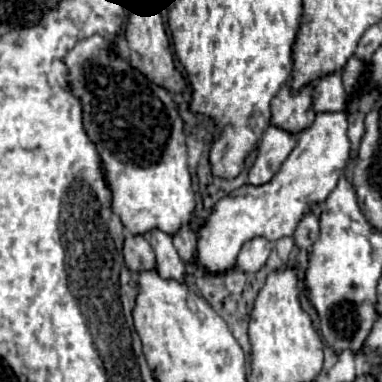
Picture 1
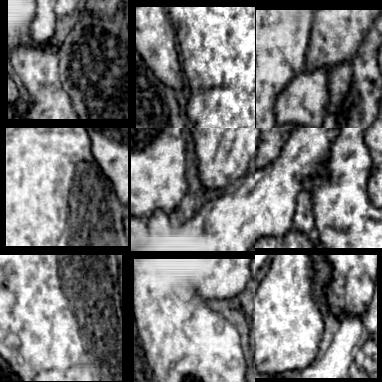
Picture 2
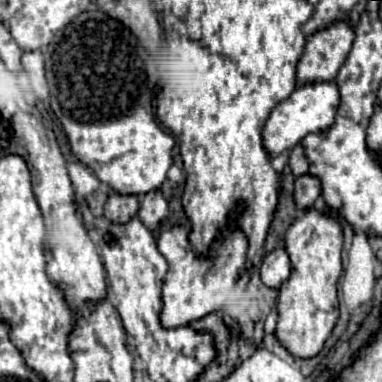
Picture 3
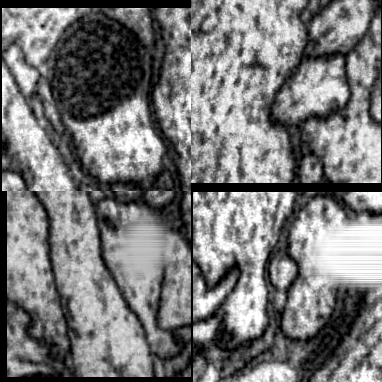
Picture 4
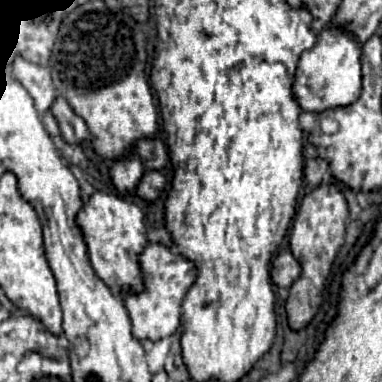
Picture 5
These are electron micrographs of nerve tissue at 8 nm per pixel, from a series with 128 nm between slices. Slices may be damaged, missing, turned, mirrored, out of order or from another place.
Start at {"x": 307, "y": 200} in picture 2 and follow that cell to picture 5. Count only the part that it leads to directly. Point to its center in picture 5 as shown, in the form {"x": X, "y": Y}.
{"x": 316, "y": 169}

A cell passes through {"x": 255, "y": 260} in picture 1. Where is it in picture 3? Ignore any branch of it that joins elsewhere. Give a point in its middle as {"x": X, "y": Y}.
{"x": 275, "y": 271}

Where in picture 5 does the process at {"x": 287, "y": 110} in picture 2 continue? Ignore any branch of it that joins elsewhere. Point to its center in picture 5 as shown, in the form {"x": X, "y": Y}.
{"x": 361, "y": 12}

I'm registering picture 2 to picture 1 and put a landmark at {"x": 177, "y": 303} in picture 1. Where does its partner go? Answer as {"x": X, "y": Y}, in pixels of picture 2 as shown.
{"x": 183, "y": 307}

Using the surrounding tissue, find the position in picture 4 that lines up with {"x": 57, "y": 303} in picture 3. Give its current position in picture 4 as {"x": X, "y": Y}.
{"x": 63, "y": 298}

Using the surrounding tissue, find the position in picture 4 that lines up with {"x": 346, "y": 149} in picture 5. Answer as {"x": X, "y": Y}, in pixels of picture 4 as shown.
{"x": 344, "y": 141}

